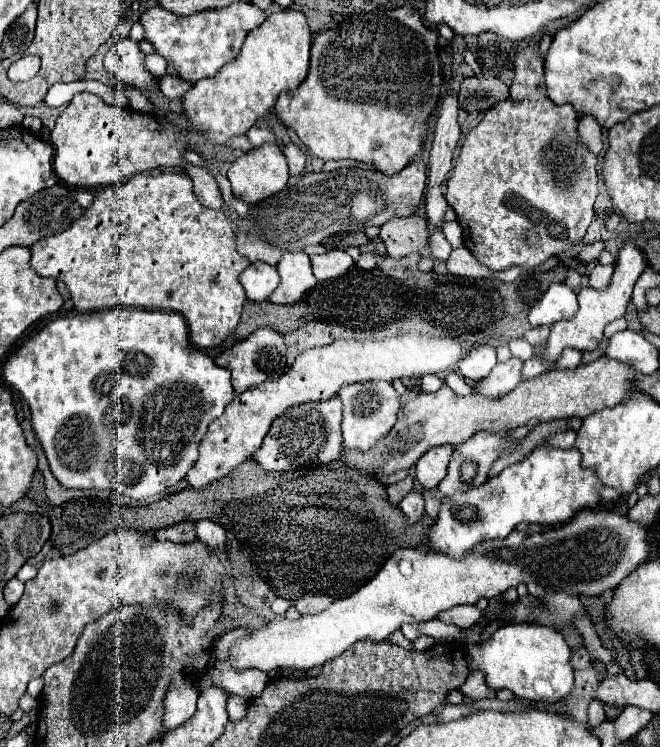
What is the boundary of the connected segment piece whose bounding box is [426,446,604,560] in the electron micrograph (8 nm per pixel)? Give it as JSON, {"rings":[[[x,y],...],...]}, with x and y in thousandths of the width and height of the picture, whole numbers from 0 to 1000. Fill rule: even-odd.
{"rings":[[[815,597],[791,618],[764,627],[733,648],[709,659],[673,664],[664,693],[648,707],[645,731],[655,739],[700,750],[721,728],[745,720],[767,720],[788,699],[815,699],[821,704],[858,701],[873,685],[906,677],[912,651],[900,629],[879,624],[879,605],[873,600],[839,602],[833,597]]]}

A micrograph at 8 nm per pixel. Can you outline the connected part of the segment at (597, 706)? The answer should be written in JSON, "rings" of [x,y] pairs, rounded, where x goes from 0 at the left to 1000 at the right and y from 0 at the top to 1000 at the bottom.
{"rings":[[[897,937],[891,945],[891,972],[906,972],[918,964],[915,942],[909,937]]]}

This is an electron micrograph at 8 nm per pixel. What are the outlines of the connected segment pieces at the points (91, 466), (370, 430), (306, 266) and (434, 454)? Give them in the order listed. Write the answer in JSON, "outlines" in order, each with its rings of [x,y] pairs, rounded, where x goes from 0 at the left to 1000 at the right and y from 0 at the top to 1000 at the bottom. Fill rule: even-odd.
{"outlines":[[[[148,415],[148,418],[130,418],[115,420],[106,426],[88,426],[73,431],[55,450],[48,450],[36,463],[30,463],[3,490],[3,506],[21,517],[42,538],[48,549],[48,568],[55,576],[55,584],[70,605],[73,621],[79,635],[100,651],[100,653],[142,653],[142,656],[176,656],[197,667],[224,667],[233,661],[245,661],[252,653],[273,645],[282,632],[291,627],[291,621],[300,613],[300,594],[306,584],[312,581],[318,565],[330,560],[339,546],[355,533],[355,522],[348,514],[348,495],[333,493],[324,487],[324,482],[303,471],[291,469],[285,455],[285,439],[273,420],[264,418],[242,418],[242,415]]],[[[558,509],[558,511],[542,511],[530,517],[515,519],[515,533],[521,541],[518,549],[518,584],[521,584],[521,600],[533,602],[561,602],[567,600],[576,589],[585,586],[585,581],[594,576],[600,568],[603,552],[609,546],[606,527],[597,522],[591,511],[582,509]]],[[[433,337],[418,353],[424,367],[421,386],[406,396],[415,407],[445,407],[464,388],[479,383],[479,372],[470,359],[470,345],[461,337]]],[[[682,594],[661,597],[661,600],[652,600],[630,618],[630,640],[645,656],[661,653],[667,648],[667,643],[676,637],[676,627],[679,627],[685,602],[688,602],[688,597],[682,597]]]]}

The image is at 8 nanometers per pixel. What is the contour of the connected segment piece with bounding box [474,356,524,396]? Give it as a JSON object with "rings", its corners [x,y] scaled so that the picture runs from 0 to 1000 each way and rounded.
{"rings":[[[773,479],[770,485],[755,485],[742,503],[721,517],[721,525],[736,525],[736,530],[764,530],[767,525],[779,522],[785,511],[791,509],[791,482],[788,479]]]}

